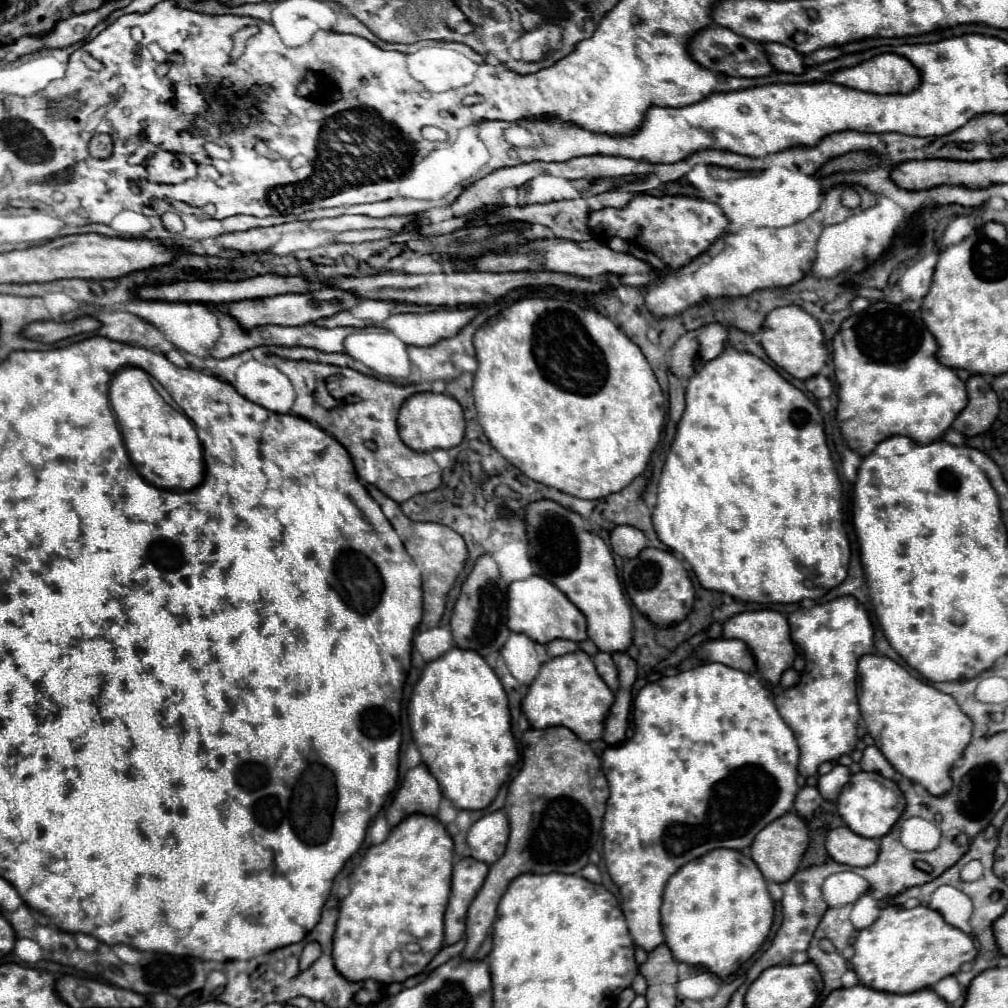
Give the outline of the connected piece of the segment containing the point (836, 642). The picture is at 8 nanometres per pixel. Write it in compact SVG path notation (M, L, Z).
M841 596L825 604L815 604L811 608L799 608L789 616L789 626L793 642L805 652L805 670L797 686L783 688L775 694L775 706L797 738L801 750L799 774L807 778L815 776L817 768L823 762L835 762L843 754L851 754L855 750L857 722L861 718L857 704L857 662L861 656L875 652L875 642L871 620L863 610L863 604L853 596Z

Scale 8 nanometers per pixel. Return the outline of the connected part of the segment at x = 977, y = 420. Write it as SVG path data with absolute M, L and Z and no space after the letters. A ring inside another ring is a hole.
M971 376L967 380L967 396L969 402L953 422L953 430L971 438L985 434L991 428L999 414L999 400L985 378L979 376Z

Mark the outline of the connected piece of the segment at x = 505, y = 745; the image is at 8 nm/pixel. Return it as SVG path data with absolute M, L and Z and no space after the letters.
M453 648L425 666L423 678L417 682L409 702L409 724L423 764L437 778L443 796L457 810L485 810L495 800L501 784L507 780L511 768L519 760L509 724L507 694L497 674L473 650Z

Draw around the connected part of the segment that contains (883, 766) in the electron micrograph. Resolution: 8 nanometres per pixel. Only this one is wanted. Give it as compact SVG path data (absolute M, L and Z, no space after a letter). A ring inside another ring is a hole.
M867 746L865 752L863 752L863 758L861 758L861 770L863 772L877 772L885 778L893 778L895 776L895 770L893 766L887 762L887 758L879 752L877 746Z

